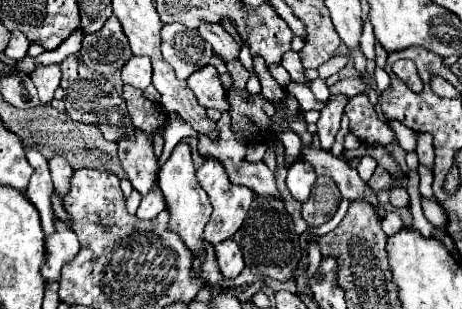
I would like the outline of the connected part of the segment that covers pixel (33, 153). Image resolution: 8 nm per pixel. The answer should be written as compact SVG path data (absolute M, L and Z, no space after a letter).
M28 146L24 148L24 154L26 154L26 160L30 162L30 166L34 168L24 196L38 210L44 234L52 234L54 232L54 212L52 212L52 204L50 204L50 194L52 194L54 186L52 186L52 178L50 178L50 170L48 170L48 160L38 150L28 148Z

